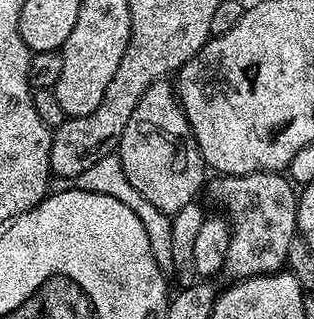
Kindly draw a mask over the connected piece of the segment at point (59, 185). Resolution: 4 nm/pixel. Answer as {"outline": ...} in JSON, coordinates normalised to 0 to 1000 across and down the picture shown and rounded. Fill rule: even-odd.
{"outline":[[[369,480],[341,486],[334,495],[315,498],[280,533],[264,533],[261,545],[245,545],[239,558],[201,558],[197,552],[159,549],[153,564],[153,596],[159,611],[175,605],[210,605],[213,596],[264,596],[277,605],[334,608],[341,618],[379,624],[398,646],[430,658],[430,677],[459,702],[468,727],[471,759],[481,768],[484,806],[494,809],[497,828],[516,853],[541,856],[551,837],[551,762],[548,762],[548,680],[513,658],[500,646],[468,630],[455,608],[411,571],[404,545],[392,536],[385,492]]]}

